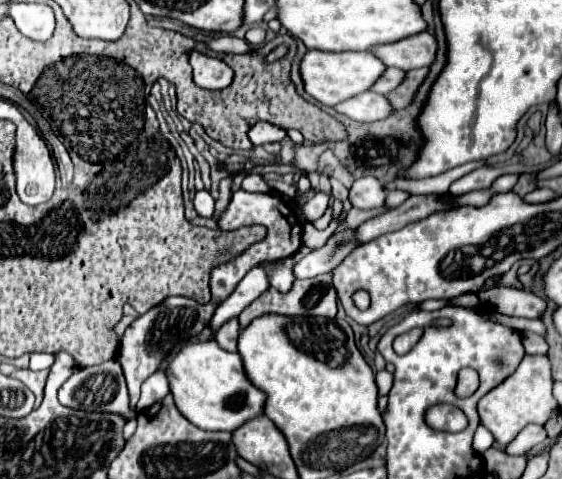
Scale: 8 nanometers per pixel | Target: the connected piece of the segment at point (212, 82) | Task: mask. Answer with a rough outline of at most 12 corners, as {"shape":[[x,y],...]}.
{"shape":[[189,51],[193,81],[223,89],[233,81],[231,67]]}

